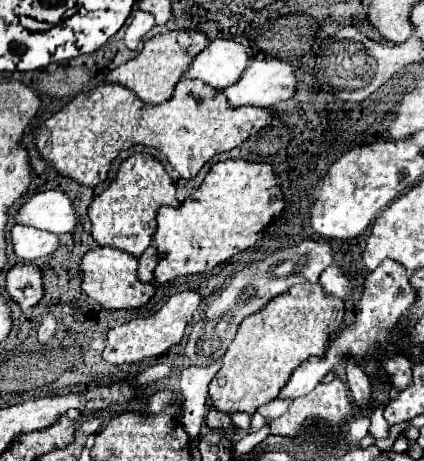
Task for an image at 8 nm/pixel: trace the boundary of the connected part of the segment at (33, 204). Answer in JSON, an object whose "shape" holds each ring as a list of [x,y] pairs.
{"shape":[[[46,190],[30,196],[30,200],[16,212],[16,222],[52,234],[64,234],[74,230],[76,216],[72,202],[64,192]]]}

